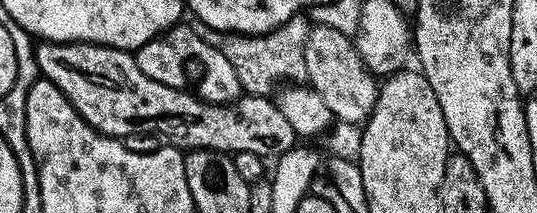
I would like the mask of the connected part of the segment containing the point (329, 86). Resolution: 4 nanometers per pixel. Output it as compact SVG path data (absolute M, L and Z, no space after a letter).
M315 26L306 47L306 69L309 86L322 97L337 122L362 125L372 116L381 88L377 77L368 71L351 36L340 33L338 29L330 29L329 26Z

